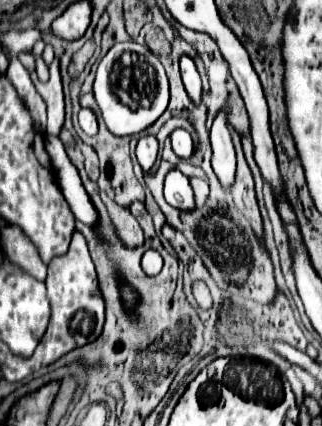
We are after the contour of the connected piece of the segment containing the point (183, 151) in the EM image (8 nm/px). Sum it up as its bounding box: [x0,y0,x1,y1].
[171,128,193,158]

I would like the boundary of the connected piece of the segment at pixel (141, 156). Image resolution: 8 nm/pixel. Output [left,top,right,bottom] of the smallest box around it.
[135,136,157,172]

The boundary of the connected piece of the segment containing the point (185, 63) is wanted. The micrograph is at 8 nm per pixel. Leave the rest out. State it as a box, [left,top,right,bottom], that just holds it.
[181,56,201,106]

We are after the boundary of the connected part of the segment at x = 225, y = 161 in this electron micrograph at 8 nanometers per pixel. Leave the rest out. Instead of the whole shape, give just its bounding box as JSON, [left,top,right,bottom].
[211,110,235,190]

